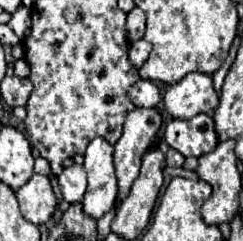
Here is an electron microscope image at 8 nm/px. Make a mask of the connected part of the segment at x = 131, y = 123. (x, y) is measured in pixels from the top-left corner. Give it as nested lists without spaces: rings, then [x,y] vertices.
[[[133,109],[123,125],[121,139],[113,147],[113,165],[117,173],[117,201],[123,201],[139,175],[141,157],[153,145],[161,115],[157,109]]]

